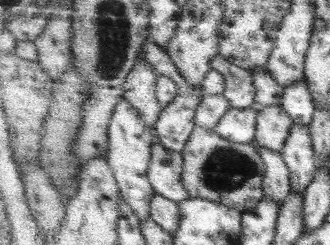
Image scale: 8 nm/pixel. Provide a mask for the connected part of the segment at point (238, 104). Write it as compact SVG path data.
M221 54L214 57L211 65L226 75L228 86L224 97L232 103L233 108L245 109L255 105L258 89L251 70L229 61Z

